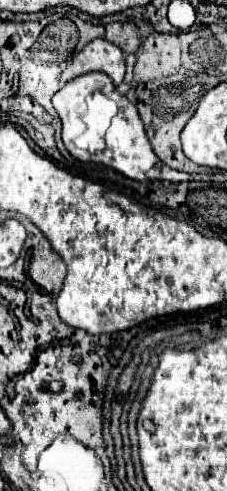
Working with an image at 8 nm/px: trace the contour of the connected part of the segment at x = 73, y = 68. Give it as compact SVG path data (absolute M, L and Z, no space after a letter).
M96 38L96 40L88 42L74 56L74 60L62 72L60 80L64 84L64 82L68 82L80 74L86 74L86 72L104 72L118 86L124 80L124 72L126 72L122 50L104 38Z

